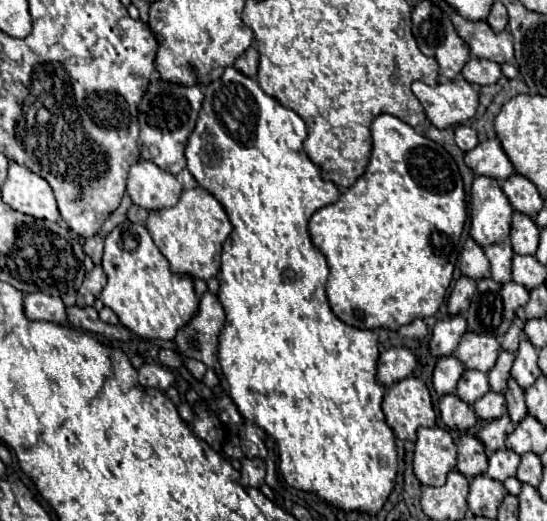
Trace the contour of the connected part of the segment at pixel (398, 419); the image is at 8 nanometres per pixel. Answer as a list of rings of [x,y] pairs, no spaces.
[[[407,377],[385,391],[383,413],[399,439],[415,441],[419,427],[435,427],[429,389],[417,377]]]

